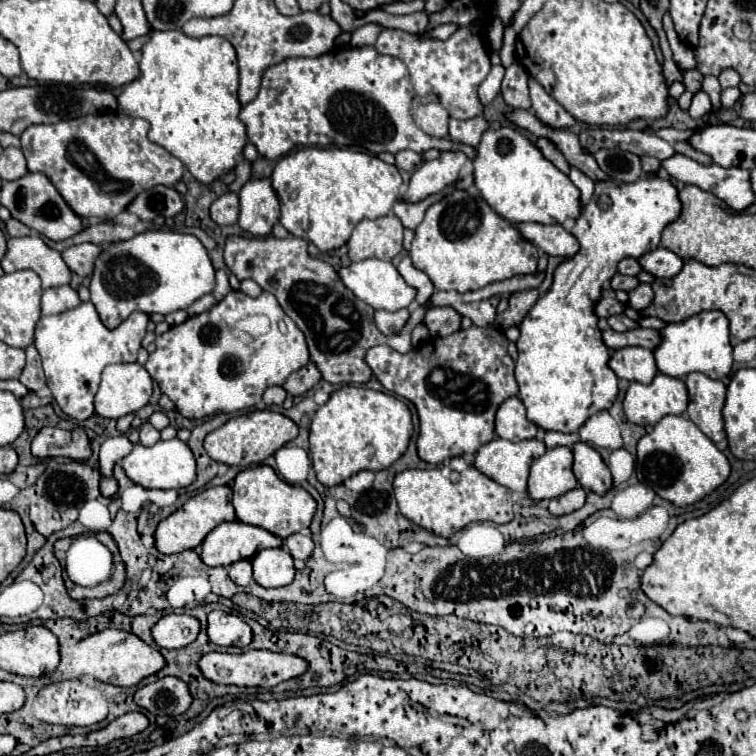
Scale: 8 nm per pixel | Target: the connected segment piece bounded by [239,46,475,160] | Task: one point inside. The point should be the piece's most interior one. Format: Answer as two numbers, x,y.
326,101

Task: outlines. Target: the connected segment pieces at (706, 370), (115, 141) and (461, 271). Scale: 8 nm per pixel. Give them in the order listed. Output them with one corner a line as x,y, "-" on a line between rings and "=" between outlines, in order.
699,312
683,322
667,324
659,330
659,346
653,348
655,364
661,374
683,378
689,372
701,372
709,378
725,378
733,366
733,348
729,344
729,322
717,312
=
93,114
61,120
57,124
33,124
23,130
19,136
21,150
27,160
29,172
43,172
67,200
67,204
81,216
81,218
115,218
125,206
145,188
153,188
157,184
173,186
183,176
183,164
175,156
171,156
165,148
157,144
149,144
147,138
149,122
143,118
131,118
127,114
=
453,190
427,208
423,222
415,228
409,256
413,266
431,278
435,290
469,292
515,274
535,272
539,250
511,222
495,214
483,198

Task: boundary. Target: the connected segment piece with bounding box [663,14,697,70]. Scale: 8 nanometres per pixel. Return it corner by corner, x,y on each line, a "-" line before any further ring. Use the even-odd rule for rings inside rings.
669,14
663,16
663,26
665,26
665,32
667,32
667,40
669,40
669,46
671,46
675,64
677,64
681,70
693,70
693,68
697,66
695,56
693,56
693,48
685,46
685,44
679,40
679,36
677,36
675,30
673,30
673,22
671,22
671,16
669,16

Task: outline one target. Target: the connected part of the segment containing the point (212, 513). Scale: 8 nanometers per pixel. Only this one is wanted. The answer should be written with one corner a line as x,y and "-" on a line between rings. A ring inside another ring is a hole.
211,486
193,498
189,498
179,510
175,510
171,516
159,522
155,530
155,548
161,554
177,554
183,550
197,548
203,538
221,522
235,520
233,504
231,504
231,488
229,486

